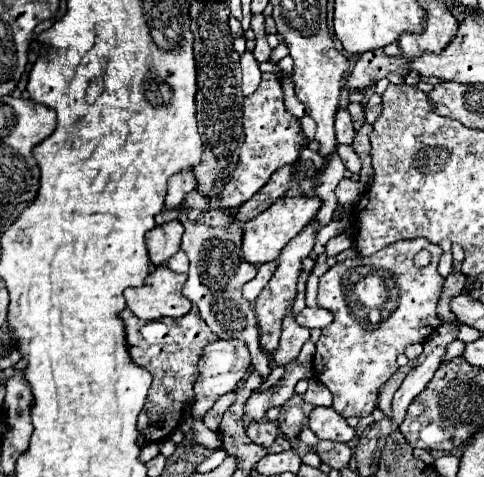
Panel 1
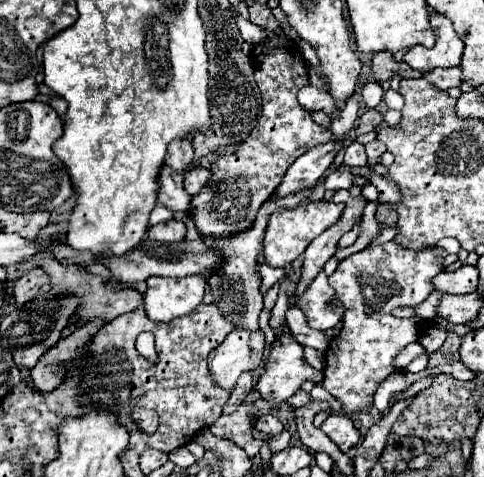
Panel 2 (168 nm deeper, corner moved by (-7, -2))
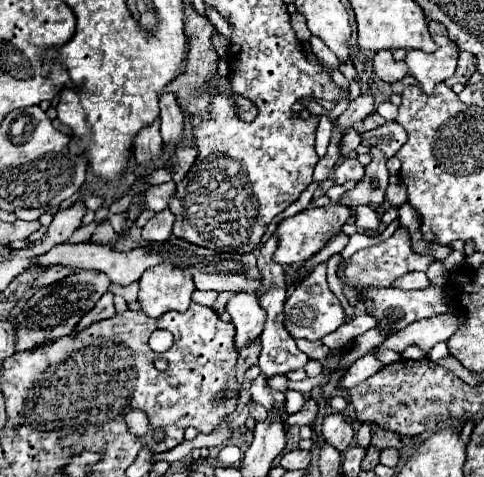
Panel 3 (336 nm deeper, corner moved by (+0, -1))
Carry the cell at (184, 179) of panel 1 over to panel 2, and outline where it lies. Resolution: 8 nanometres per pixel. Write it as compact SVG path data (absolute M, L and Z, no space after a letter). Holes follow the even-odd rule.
M179 140L179 142L173 142L171 148L169 148L169 154L167 154L167 166L171 166L175 172L179 174L185 174L189 170L189 164L193 162L193 148L191 148L191 142L189 140Z

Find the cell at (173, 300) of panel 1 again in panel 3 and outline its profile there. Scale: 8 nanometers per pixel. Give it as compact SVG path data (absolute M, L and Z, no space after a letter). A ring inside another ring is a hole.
M164 261L146 269L140 277L138 303L148 317L160 317L168 311L186 311L194 289L192 275L170 261Z

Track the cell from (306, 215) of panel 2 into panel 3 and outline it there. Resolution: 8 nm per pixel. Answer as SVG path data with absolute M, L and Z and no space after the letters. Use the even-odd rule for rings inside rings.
M328 205L328 207L312 207L312 209L306 209L294 217L288 217L284 219L278 229L276 229L276 235L278 235L278 249L274 253L274 261L288 267L288 265L294 265L294 263L304 263L308 259L312 259L334 235L340 233L342 225L352 217L352 209L346 207L346 205Z

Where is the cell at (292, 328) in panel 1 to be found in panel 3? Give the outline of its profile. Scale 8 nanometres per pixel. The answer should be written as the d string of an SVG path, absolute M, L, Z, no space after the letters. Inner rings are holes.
M372 147L370 155L372 155L372 161L366 165L364 179L352 191L348 191L346 197L342 197L344 205L356 207L356 205L384 203L384 193L388 185L388 169L386 169L388 157L378 147Z

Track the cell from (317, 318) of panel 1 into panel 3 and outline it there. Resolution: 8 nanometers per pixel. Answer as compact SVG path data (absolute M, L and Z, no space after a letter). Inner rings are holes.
M320 263L312 269L312 273L294 289L294 293L284 303L284 327L294 339L308 339L318 341L324 335L336 331L340 325L346 323L344 309L336 295L326 285L326 265Z

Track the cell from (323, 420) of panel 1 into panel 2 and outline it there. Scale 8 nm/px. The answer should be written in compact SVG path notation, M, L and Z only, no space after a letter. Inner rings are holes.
M331 414L331 416L323 422L321 430L323 430L343 452L347 452L351 446L355 446L355 444L359 442L359 438L361 438L359 430L353 426L353 420L351 420L349 416L345 416L345 414Z

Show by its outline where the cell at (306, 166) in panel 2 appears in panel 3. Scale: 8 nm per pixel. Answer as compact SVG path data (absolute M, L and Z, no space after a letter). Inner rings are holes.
M366 89L356 99L350 101L348 109L336 121L336 127L342 129L342 131L348 131L356 121L362 121L372 111L374 111L374 93L372 93L372 89Z

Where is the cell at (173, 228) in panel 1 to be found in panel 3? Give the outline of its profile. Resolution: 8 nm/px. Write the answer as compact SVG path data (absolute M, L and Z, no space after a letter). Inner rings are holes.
M170 209L158 211L142 229L142 237L146 241L166 241L172 235L172 225L174 225L174 215Z

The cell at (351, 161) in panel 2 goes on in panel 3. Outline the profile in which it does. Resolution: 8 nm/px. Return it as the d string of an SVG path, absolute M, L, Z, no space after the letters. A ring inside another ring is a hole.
M346 157L342 159L342 163L338 163L334 167L334 181L338 185L344 185L346 181L360 181L364 177L364 167L354 159L354 157Z

